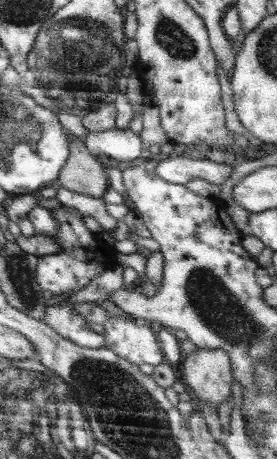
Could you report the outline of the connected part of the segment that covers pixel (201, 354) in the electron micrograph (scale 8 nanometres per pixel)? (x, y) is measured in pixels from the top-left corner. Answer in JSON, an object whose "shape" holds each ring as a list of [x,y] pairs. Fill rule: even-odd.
{"shape":[[[197,348],[184,356],[183,365],[182,381],[194,400],[205,400],[217,409],[230,393],[234,371],[230,354],[220,348]]]}

